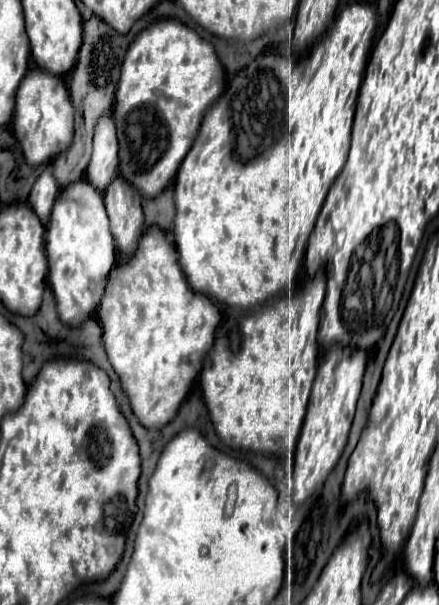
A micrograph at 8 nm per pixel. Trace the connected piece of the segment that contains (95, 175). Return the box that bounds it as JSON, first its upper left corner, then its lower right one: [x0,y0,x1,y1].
[85,113,117,191]

